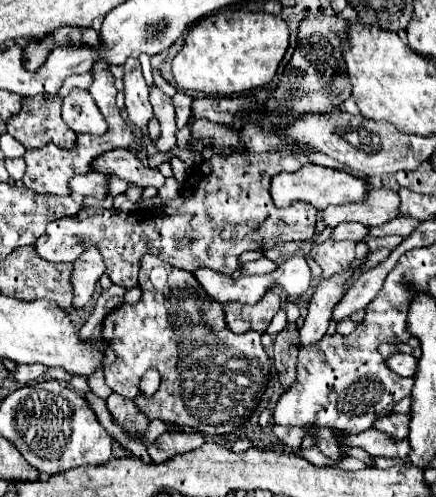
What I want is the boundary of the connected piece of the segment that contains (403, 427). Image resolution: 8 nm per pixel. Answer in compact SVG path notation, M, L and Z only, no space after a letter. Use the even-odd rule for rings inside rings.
M389 413L389 415L383 415L383 417L375 419L373 429L387 433L395 441L401 441L409 433L409 421L411 421L409 413Z

